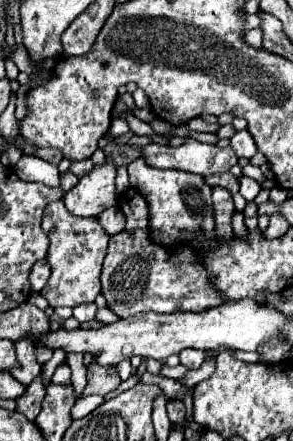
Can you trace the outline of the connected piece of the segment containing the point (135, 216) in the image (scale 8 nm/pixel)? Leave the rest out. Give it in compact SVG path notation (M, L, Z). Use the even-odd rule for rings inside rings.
M129 190L119 198L119 208L127 218L125 232L115 234L109 242L109 250L101 272L101 294L107 300L109 310L119 318L129 318L137 312L201 312L223 302L213 290L207 270L197 262L195 250L185 246L169 252L153 244L147 224L147 202L137 190Z

